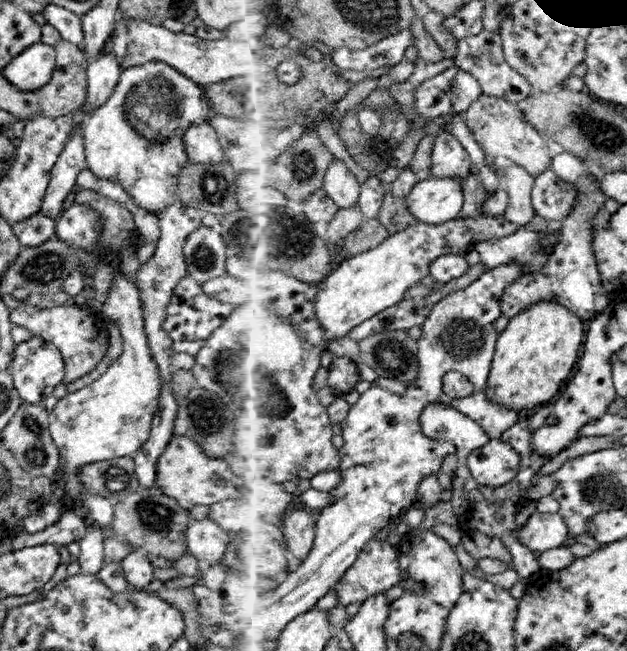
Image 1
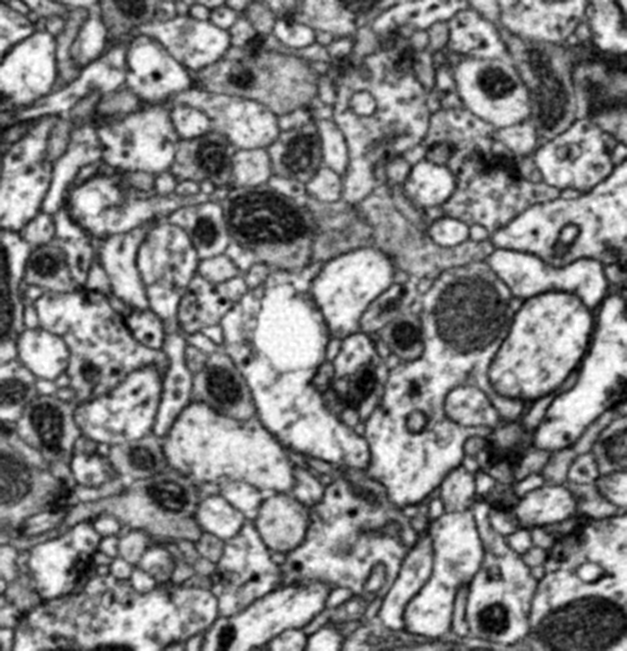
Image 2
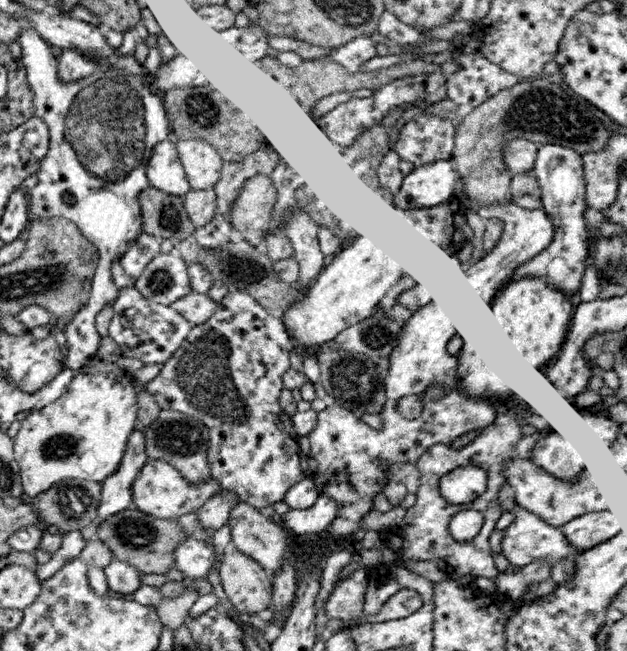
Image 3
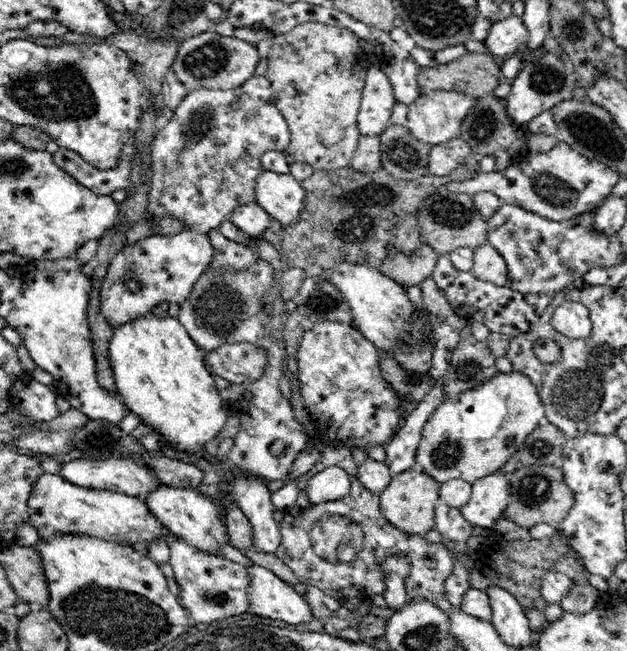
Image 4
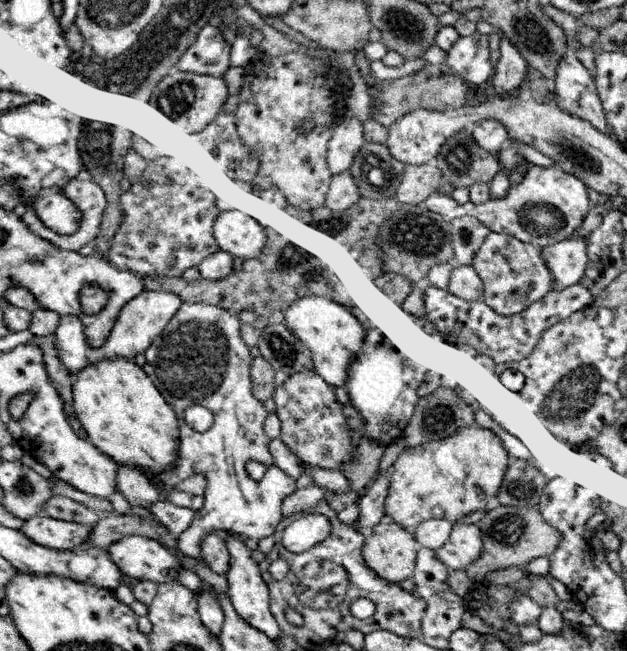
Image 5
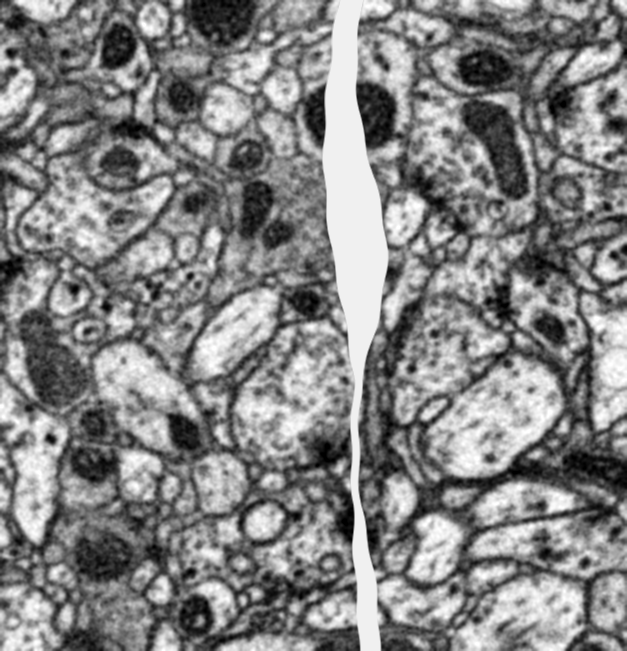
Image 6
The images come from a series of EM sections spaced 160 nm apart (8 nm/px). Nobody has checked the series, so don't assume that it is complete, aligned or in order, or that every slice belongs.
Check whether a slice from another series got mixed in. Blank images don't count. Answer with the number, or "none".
none

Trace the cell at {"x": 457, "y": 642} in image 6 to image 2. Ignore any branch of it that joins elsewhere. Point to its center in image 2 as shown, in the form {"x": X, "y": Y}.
{"x": 576, "y": 623}

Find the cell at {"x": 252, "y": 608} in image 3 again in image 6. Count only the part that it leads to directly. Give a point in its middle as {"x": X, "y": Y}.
{"x": 222, "y": 480}

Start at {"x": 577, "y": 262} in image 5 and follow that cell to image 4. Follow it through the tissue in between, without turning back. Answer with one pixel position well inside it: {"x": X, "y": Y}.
{"x": 609, "y": 218}

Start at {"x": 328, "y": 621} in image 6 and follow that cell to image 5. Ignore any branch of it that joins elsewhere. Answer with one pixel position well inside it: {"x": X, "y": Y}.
{"x": 243, "y": 649}

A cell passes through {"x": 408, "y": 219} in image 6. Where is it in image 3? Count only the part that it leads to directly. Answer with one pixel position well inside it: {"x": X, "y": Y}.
{"x": 431, "y": 185}

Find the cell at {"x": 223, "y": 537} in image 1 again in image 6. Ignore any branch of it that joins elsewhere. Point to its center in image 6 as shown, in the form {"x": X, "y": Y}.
{"x": 140, "y": 471}

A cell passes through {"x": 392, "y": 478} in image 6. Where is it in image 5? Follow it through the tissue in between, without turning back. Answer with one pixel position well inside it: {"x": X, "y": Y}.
{"x": 248, "y": 595}

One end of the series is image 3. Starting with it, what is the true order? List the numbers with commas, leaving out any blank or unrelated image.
3, 1, 2, 5, 4, 6

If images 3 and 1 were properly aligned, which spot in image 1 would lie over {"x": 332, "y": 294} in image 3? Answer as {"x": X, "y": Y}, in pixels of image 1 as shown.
{"x": 377, "y": 268}

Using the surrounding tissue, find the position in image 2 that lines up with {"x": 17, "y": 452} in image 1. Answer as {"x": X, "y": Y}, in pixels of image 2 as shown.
{"x": 39, "y": 445}

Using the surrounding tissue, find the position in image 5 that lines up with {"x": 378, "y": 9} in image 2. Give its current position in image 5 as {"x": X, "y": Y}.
{"x": 286, "y": 25}

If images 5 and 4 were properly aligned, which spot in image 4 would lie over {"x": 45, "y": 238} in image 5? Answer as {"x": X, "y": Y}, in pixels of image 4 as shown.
{"x": 82, "y": 171}

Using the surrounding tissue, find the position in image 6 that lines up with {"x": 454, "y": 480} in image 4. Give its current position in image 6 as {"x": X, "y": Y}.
{"x": 182, "y": 468}

